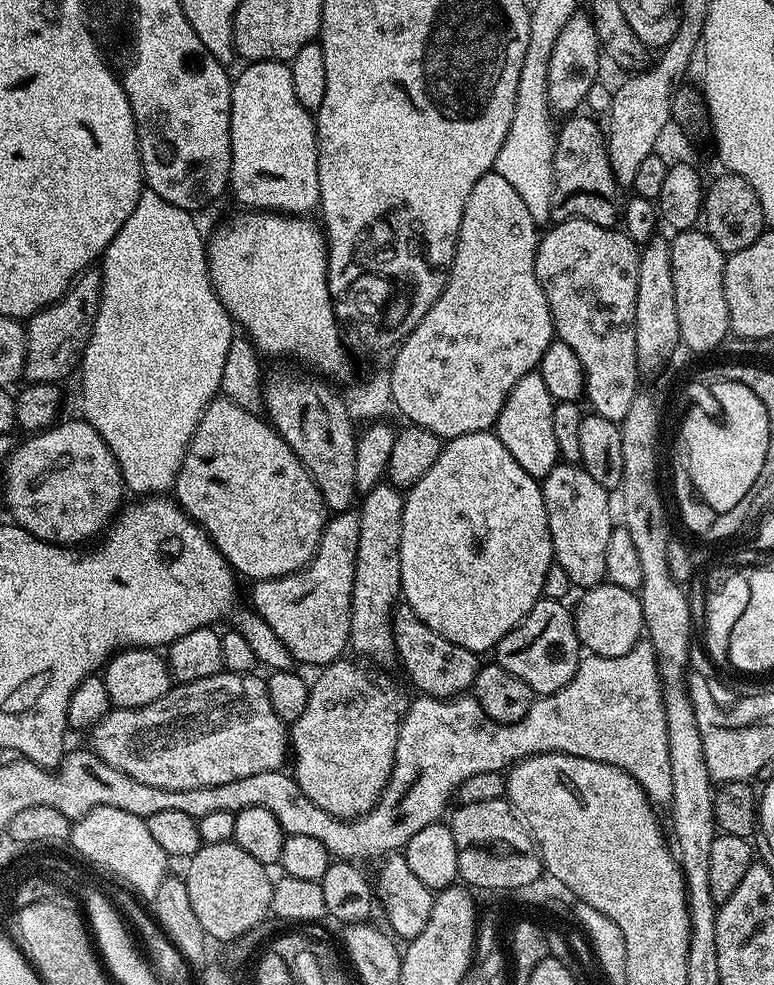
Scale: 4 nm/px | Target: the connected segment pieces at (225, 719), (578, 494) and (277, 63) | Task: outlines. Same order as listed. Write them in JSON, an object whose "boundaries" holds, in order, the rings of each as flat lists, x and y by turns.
{"boundaries":[[[221,670,198,682,177,683,158,702,141,708,116,708,91,728,91,751,110,762,114,770,122,770,130,778,162,790,198,790,202,786,222,786,222,782,250,778,250,774,279,772,290,756,290,732,274,714,268,685,258,677]],[[558,462,542,478,546,518,550,526,554,562,566,570,577,589,592,588,606,580,606,546,614,527,609,489,598,486,580,464]],[[258,60,243,65,240,73,235,73,232,81,232,105,230,106,230,142,232,143,232,178,230,181,230,196,240,203,244,210,259,210,262,212,279,212,281,214,308,214,320,203,318,190,318,149,316,146,316,121,313,113,298,102,294,95,294,78,290,78,290,67,283,60]]]}

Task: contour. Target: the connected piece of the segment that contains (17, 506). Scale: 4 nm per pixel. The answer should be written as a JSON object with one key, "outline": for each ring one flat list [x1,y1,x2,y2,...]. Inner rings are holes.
{"outline":[[64,418,43,432,29,435,27,439,25,444,24,441,17,443,12,449,12,455,2,464,4,500,12,511,11,519,31,536,48,544,80,546,83,545,83,540,91,541,99,537,126,500,122,470,106,442,102,442,102,434,98,434,98,430,94,430,94,426,90,426,83,418]]}

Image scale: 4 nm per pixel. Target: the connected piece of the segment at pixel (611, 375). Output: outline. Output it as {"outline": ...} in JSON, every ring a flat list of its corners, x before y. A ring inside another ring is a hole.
{"outline":[[562,220,553,223,548,230,545,236,543,233,539,237,536,245,536,277,550,306,555,339,566,342,566,346,578,354,578,362,582,362,587,407,597,416,621,422,629,413,630,404,641,387,642,369,636,357,634,322,640,248,627,232,616,226,603,228,585,220]]}

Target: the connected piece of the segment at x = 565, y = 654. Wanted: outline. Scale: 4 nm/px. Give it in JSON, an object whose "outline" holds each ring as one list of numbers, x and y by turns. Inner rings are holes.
{"outline":[[543,598,518,626,514,626,514,630,510,630,510,634,506,634,506,638,496,643,494,649,495,663,500,664,502,670,510,670,514,678,522,678,537,697,562,690,562,686,574,678,581,659,582,649,573,609,567,603]]}

